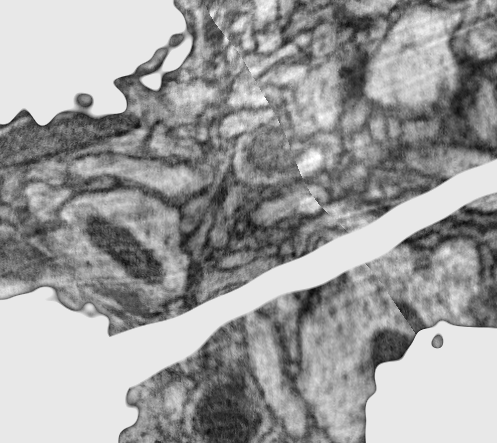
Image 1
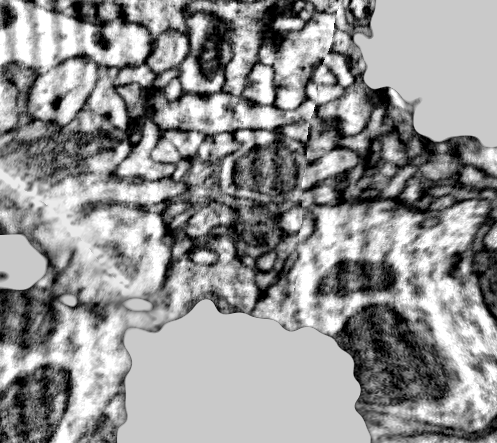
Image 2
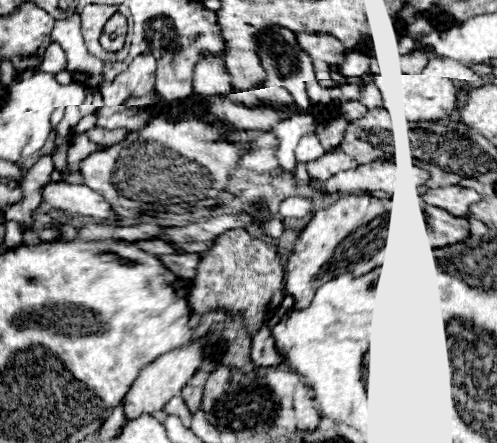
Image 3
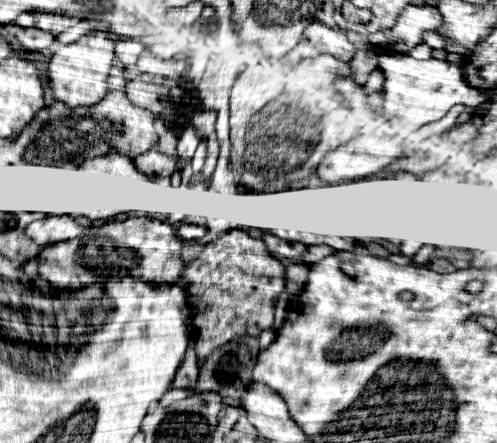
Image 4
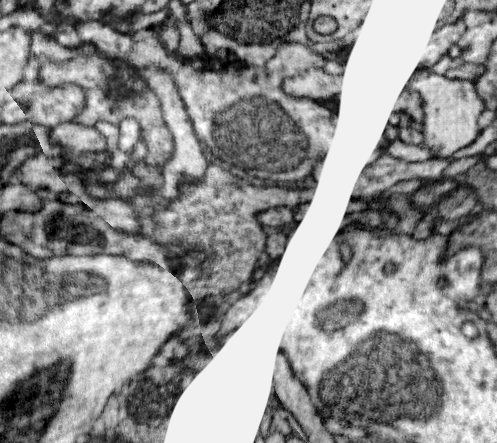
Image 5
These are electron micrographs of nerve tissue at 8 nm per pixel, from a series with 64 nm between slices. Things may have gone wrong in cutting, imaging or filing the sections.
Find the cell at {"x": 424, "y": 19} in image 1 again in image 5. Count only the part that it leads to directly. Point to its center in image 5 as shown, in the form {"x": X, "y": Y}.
{"x": 451, "y": 119}

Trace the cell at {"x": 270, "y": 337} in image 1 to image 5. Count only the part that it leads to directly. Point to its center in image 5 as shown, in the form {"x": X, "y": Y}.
{"x": 290, "y": 394}

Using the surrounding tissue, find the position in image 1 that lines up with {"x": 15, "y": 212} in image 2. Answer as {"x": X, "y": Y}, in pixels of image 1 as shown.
{"x": 2, "y": 172}

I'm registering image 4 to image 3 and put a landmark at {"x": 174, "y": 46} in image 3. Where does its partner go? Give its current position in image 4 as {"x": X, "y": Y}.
{"x": 283, "y": 12}

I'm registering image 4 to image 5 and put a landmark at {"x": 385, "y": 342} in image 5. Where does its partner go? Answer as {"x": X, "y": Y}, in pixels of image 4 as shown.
{"x": 402, "y": 368}

